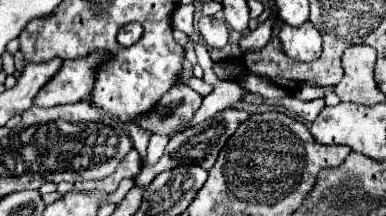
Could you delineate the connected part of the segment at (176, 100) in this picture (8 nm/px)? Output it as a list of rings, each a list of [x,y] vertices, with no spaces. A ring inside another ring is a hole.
[[[174,85],[154,107],[154,111],[150,111],[146,117],[140,117],[136,125],[152,133],[174,135],[180,125],[192,119],[192,113],[200,107],[200,103],[202,97],[188,85]]]

